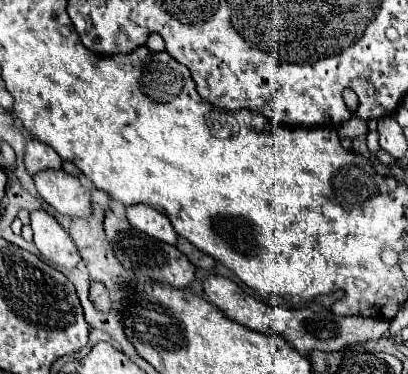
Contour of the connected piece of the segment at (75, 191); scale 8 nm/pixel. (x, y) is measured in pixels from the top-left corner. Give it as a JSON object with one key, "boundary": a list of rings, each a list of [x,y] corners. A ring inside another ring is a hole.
{"boundary":[[[55,170],[39,172],[33,180],[41,198],[57,212],[71,218],[89,216],[89,212],[93,212],[91,192],[79,182],[79,178],[69,176],[63,170]]]}

